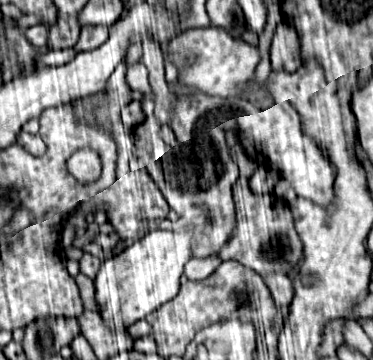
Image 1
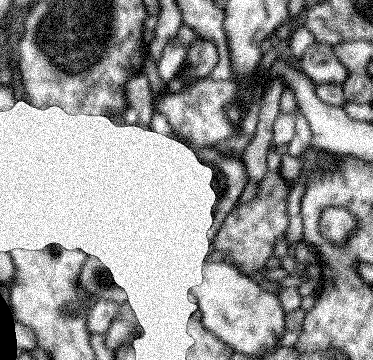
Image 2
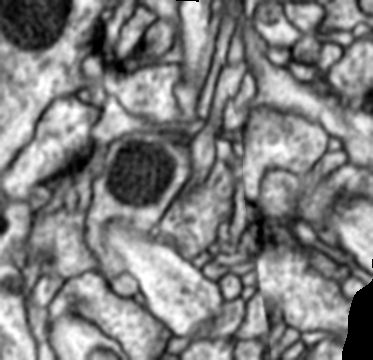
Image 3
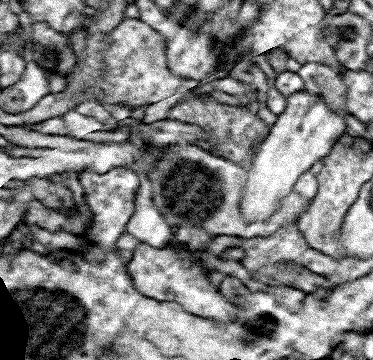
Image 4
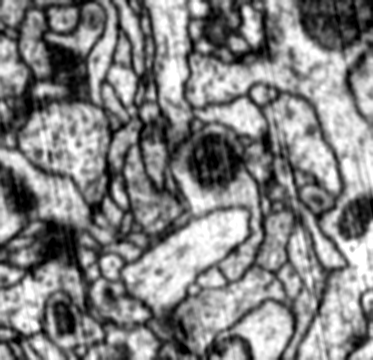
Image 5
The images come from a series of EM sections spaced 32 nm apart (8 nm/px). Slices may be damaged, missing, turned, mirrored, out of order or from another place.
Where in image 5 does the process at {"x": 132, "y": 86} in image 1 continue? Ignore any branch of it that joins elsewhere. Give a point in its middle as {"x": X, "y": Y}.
{"x": 123, "y": 80}

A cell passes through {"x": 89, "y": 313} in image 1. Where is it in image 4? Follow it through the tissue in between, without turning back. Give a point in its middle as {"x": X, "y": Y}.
{"x": 368, "y": 97}

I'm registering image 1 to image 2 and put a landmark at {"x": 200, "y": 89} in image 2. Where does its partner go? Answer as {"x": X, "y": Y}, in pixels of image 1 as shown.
{"x": 222, "y": 37}

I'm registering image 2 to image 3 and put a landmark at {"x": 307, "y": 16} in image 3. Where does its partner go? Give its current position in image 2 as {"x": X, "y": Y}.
{"x": 356, "y": 55}

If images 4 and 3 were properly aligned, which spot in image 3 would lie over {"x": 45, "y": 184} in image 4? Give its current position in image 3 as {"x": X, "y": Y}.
{"x": 171, "y": 30}

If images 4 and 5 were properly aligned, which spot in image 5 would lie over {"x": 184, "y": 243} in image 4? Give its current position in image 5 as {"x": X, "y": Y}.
{"x": 264, "y": 151}

